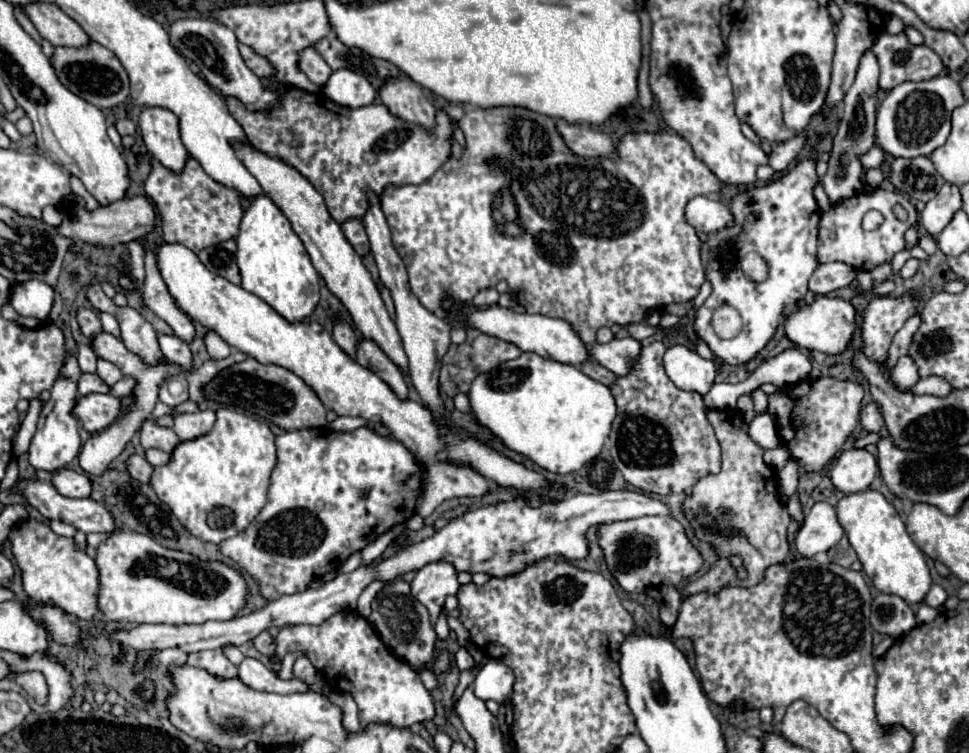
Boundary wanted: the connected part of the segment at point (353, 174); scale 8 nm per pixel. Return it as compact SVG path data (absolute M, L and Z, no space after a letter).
M279 86L279 108L275 108L271 114L265 112L249 112L245 106L235 100L227 98L225 104L231 112L231 116L241 124L247 138L257 146L261 152L269 156L277 156L285 160L289 166L297 168L325 198L325 204L329 208L329 214L341 224L349 218L363 218L365 210L369 208L367 190L375 190L379 196L383 194L383 188L387 184L421 184L429 180L437 168L445 160L451 158L451 142L453 142L453 130L455 120L447 116L445 110L437 110L435 126L431 130L425 130L417 124L409 124L389 112L385 104L369 104L363 108L345 108L335 104L323 94L311 94L293 86Z

